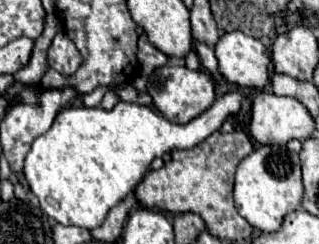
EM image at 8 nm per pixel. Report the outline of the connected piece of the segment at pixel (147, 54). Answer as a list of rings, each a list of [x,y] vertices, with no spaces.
[[[141,41],[137,59],[139,59],[143,75],[151,75],[155,69],[167,65],[167,61],[169,61],[169,57],[165,53],[161,53],[157,47],[153,47],[149,41]]]

